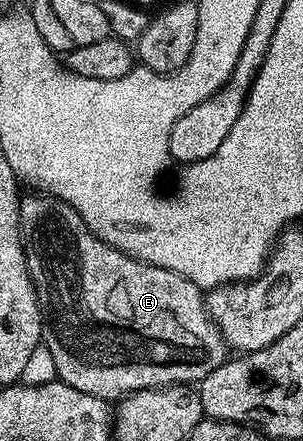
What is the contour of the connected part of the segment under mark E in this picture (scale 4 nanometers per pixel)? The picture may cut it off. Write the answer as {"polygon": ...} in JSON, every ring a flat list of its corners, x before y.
{"polygon":[[47,193,25,194,20,201,20,236,24,239,24,252,26,253,26,265,32,278,32,284,38,297,40,316,44,322,42,336,43,346,50,349,50,357,54,357,56,374,59,382,70,385,74,389,82,389,82,393,90,393,90,397,98,397,109,401,119,401,125,395,132,395,136,391,145,391,151,387,174,387,177,385,196,385,204,379,218,365,222,365,229,358,230,348,225,343,216,323,208,316,206,295,201,288,194,286,186,277,174,273,170,269,155,267,149,263,138,261,130,257,125,251,119,251,106,241,102,241,92,230,78,217,78,213,70,205,66,205,60,199,55,199]]}

